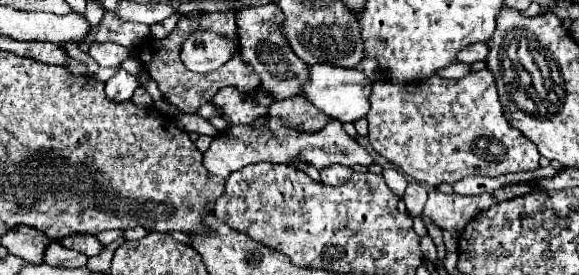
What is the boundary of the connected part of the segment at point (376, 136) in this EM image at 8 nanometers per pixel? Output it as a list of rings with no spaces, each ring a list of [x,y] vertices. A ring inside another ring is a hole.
[[[488,68],[474,70],[466,78],[460,80],[446,80],[440,76],[428,78],[426,82],[414,82],[406,86],[398,86],[392,82],[376,82],[372,86],[370,94],[370,112],[366,116],[370,128],[368,128],[368,140],[372,148],[390,160],[396,168],[400,168],[404,174],[412,176],[416,182],[428,184],[430,188],[436,188],[442,182],[454,184],[466,176],[500,176],[500,174],[512,174],[522,170],[536,170],[540,154],[524,134],[520,134],[516,128],[510,126],[502,112],[502,104],[498,102],[496,82]],[[480,138],[494,140],[492,144],[500,144],[504,150],[476,150],[476,142]]]

